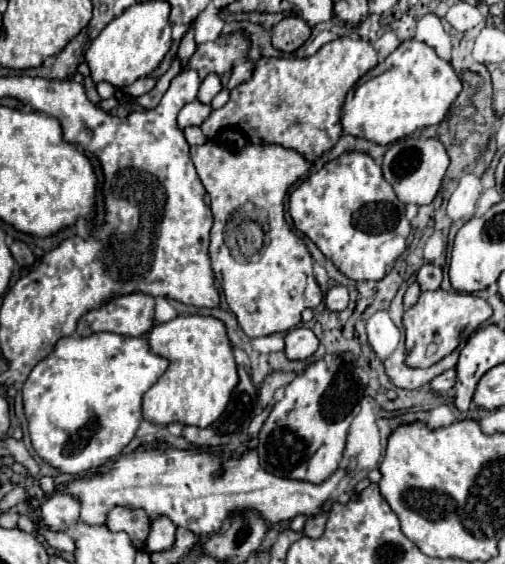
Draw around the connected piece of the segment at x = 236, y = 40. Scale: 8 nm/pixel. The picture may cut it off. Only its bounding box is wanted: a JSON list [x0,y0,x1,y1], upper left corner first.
[186,32,248,78]

